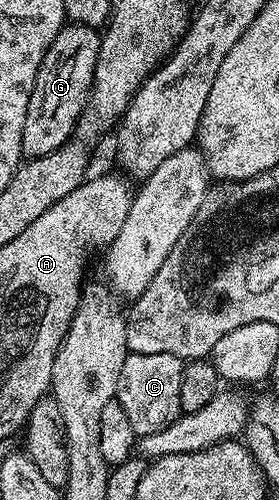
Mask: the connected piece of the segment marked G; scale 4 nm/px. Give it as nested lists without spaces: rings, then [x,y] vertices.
[[[65,24],[58,32],[58,36],[54,36],[54,44],[50,44],[50,48],[38,68],[34,92],[30,96],[30,104],[26,108],[26,128],[22,128],[22,155],[25,159],[31,160],[46,156],[75,135],[76,122],[79,120],[84,106],[88,103],[88,93],[92,91],[100,40],[101,35],[93,27],[75,24]]]

